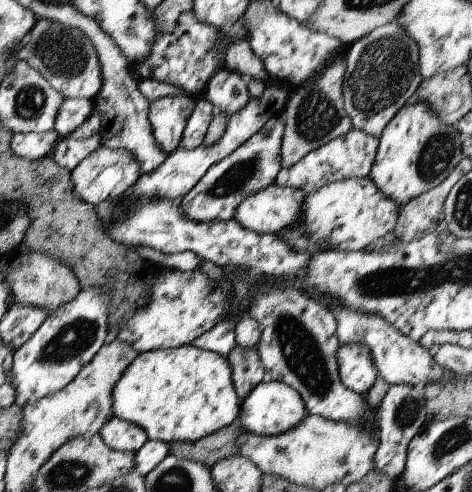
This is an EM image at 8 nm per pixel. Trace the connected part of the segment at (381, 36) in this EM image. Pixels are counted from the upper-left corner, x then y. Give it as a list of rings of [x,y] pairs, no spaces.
[[[390,22],[347,46],[344,59],[346,71],[342,91],[345,112],[356,129],[380,139],[386,125],[413,100],[418,85],[422,83],[418,44],[406,35],[402,25]]]

